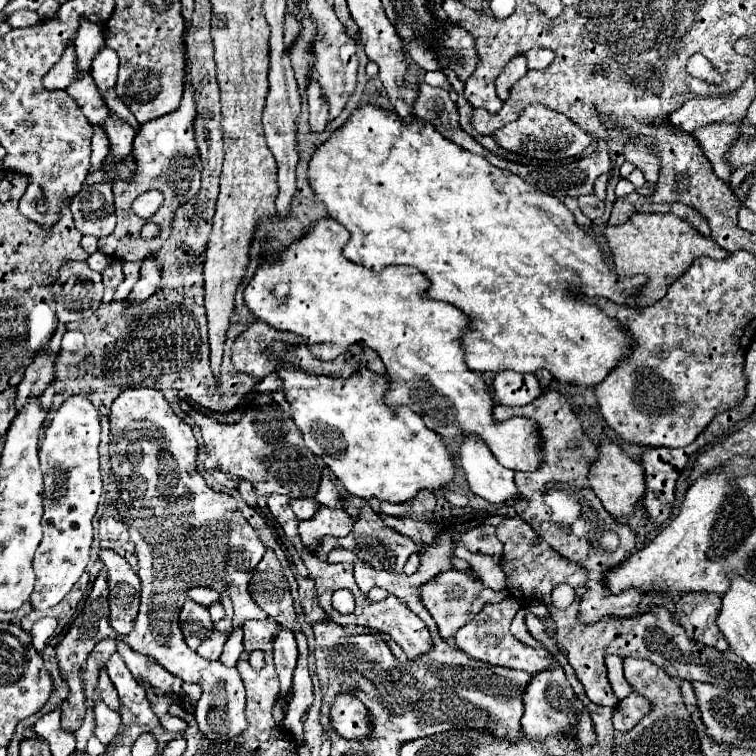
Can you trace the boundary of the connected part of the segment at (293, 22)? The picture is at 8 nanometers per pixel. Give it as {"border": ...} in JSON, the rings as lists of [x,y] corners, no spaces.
{"border":[[[286,15],[286,23],[284,23],[284,43],[286,43],[286,47],[290,47],[294,43],[300,29],[302,29],[302,23],[298,19],[292,19],[290,15]]]}

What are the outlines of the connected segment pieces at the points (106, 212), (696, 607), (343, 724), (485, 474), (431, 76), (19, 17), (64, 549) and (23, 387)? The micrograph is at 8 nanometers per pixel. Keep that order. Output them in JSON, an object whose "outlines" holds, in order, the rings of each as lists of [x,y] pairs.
{"outlines":[[[[110,183],[84,185],[80,193],[72,199],[70,211],[74,215],[76,229],[82,235],[94,237],[110,235],[116,225],[112,185]]],[[[690,591],[676,603],[676,621],[686,629],[686,635],[706,647],[726,651],[728,643],[716,627],[716,615],[720,613],[720,595]]],[[[342,691],[334,697],[330,721],[334,731],[344,739],[364,739],[370,737],[374,729],[370,711],[350,691]]],[[[468,435],[460,445],[460,465],[466,471],[470,491],[490,503],[504,503],[518,495],[514,471],[502,467],[490,447],[478,437]]],[[[428,71],[426,75],[424,75],[424,81],[428,83],[428,85],[434,85],[434,87],[442,87],[442,89],[452,89],[450,87],[450,83],[448,83],[448,77],[442,73],[442,71]]],[[[16,11],[16,13],[12,13],[12,15],[8,15],[6,19],[4,19],[12,29],[16,29],[16,27],[32,27],[32,25],[36,25],[38,23],[38,15],[32,11]]],[[[70,395],[58,407],[54,419],[48,423],[38,453],[44,473],[44,537],[34,555],[36,585],[30,603],[36,611],[46,611],[60,603],[88,565],[92,545],[92,517],[102,493],[102,479],[98,471],[98,443],[98,411],[86,395]]],[[[38,355],[34,359],[34,365],[26,367],[24,379],[18,385],[18,395],[16,395],[16,409],[20,411],[24,403],[28,403],[32,397],[38,397],[46,391],[46,387],[52,383],[54,377],[54,357],[44,357]]]]}

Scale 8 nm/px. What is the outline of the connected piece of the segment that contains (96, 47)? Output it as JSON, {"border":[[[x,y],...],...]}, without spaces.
{"border":[[[86,17],[80,19],[80,27],[78,27],[78,35],[74,39],[76,45],[76,55],[78,55],[78,69],[80,73],[90,71],[90,63],[96,57],[96,53],[104,47],[104,35],[102,35],[102,27]]]}

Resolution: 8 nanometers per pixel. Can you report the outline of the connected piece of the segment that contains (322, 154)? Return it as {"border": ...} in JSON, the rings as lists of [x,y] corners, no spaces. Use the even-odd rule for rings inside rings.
{"border":[[[364,103],[358,109],[354,109],[350,119],[340,129],[332,131],[328,141],[320,143],[314,149],[314,155],[308,161],[308,183],[314,191],[314,195],[324,203],[328,215],[332,219],[336,219],[340,225],[348,227],[350,239],[342,249],[342,255],[346,259],[360,263],[360,265],[366,265],[366,267],[376,267],[376,269],[380,269],[384,265],[412,265],[418,271],[422,271],[426,275],[426,279],[430,281],[430,289],[424,293],[426,299],[448,301],[448,303],[456,305],[462,313],[468,315],[470,321],[468,321],[468,327],[460,339],[460,345],[464,349],[466,365],[472,371],[496,373],[496,371],[512,369],[512,371],[520,371],[520,373],[534,373],[536,369],[548,369],[560,381],[570,381],[570,383],[576,383],[580,387],[594,387],[630,351],[632,337],[614,319],[604,315],[596,305],[588,305],[588,303],[574,299],[574,295],[570,291],[574,287],[578,287],[584,295],[590,295],[590,297],[600,295],[600,297],[608,297],[614,303],[634,305],[634,301],[630,299],[630,293],[644,283],[644,277],[642,275],[618,277],[604,263],[602,251],[600,251],[598,243],[594,241],[594,237],[588,237],[574,223],[574,215],[564,207],[564,203],[560,203],[556,197],[552,197],[548,193],[530,191],[530,185],[526,181],[522,181],[520,177],[516,177],[514,173],[510,173],[506,169],[494,167],[492,163],[488,163],[486,157],[464,151],[456,143],[442,137],[440,131],[436,131],[436,127],[432,123],[420,123],[418,117],[412,115],[410,123],[406,125],[398,113],[390,113],[390,111],[376,107],[372,103]]]}

